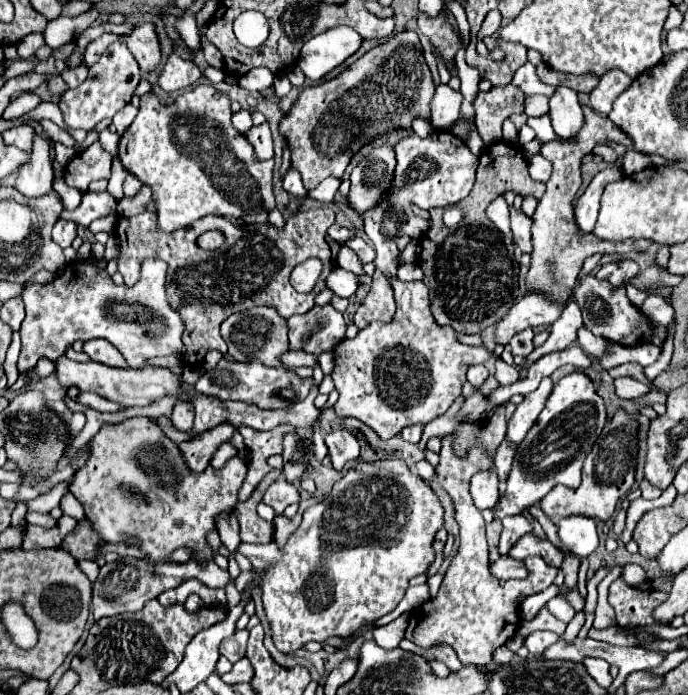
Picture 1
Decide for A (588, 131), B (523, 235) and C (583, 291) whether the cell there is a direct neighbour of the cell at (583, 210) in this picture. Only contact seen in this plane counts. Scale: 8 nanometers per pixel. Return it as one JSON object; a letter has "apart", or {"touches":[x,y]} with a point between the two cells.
{"A":{"touches":[575,221]},"B":"apart","C":"apart"}

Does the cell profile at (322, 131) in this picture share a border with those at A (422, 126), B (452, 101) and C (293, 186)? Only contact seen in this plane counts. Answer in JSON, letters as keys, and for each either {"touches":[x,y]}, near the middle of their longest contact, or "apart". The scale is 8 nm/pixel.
{"A":{"touches":[419,117]},"B":{"touches":[429,103]},"C":{"touches":[300,177]}}

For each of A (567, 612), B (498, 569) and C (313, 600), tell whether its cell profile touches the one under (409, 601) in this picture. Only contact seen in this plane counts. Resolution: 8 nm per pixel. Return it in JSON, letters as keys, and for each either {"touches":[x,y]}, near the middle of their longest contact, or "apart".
{"A":"apart","B":"apart","C":{"touches":[394,608]}}

